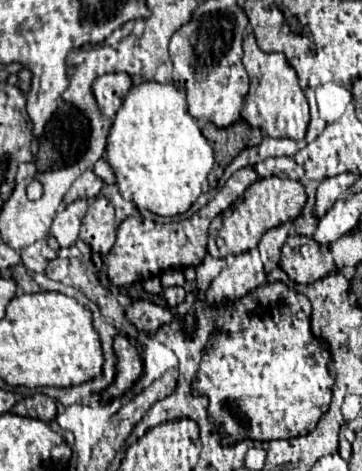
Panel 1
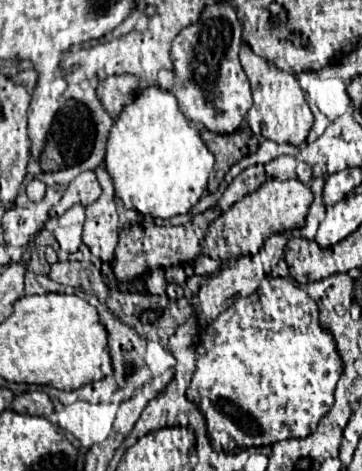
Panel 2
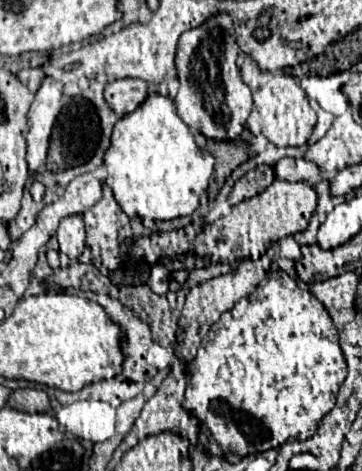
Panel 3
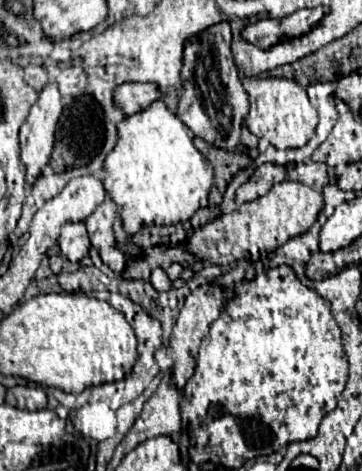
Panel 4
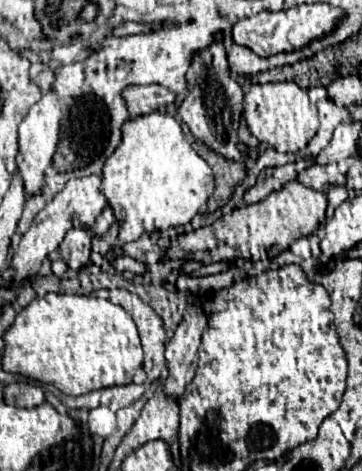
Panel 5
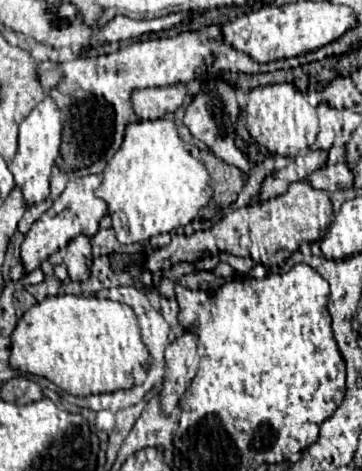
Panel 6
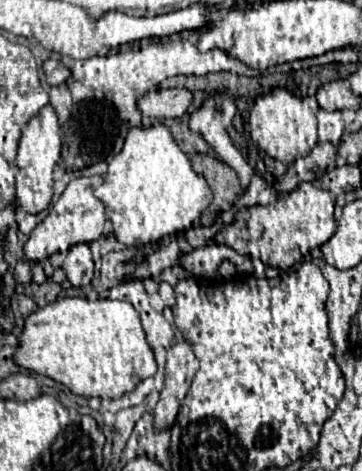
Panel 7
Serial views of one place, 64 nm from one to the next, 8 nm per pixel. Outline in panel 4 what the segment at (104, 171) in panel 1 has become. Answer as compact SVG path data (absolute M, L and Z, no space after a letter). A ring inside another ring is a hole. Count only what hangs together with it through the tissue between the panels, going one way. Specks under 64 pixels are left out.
M106 198L96 208L96 212L92 216L88 216L88 220L86 220L90 242L100 252L102 260L104 260L104 254L110 254L112 248L116 248L114 234L112 234L114 220L116 220L116 204L110 198Z

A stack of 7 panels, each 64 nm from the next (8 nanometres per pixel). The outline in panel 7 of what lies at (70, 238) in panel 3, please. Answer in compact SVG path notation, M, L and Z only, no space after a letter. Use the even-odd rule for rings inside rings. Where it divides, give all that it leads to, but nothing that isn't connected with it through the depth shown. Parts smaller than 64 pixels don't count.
M88 244L72 246L64 264L62 264L62 270L74 288L88 286L94 276L94 262L92 262L92 254L90 254Z

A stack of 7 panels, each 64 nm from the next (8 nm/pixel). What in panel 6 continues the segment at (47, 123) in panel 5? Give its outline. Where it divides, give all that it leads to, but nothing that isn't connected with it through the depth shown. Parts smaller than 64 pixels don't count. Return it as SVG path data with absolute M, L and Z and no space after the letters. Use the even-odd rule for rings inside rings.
M46 96L30 112L30 116L20 124L18 152L16 152L16 158L10 164L16 186L22 190L24 202L28 206L44 202L48 198L48 194L50 194L50 172L52 172L52 166L54 166L54 162L56 162L58 154L60 154L60 136L62 136L60 110L56 108L54 100L50 96Z

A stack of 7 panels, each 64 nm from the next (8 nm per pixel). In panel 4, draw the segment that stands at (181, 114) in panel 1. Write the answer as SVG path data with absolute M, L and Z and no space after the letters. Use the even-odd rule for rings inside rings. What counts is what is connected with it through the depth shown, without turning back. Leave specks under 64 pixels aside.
M162 100L154 102L144 112L126 116L118 124L118 144L108 154L104 162L104 170L108 174L104 180L106 194L118 206L122 226L128 238L138 234L144 226L150 224L172 226L190 220L202 206L202 200L208 198L208 192L212 188L212 164L194 148L192 138L188 136L188 128L174 112L168 110L168 106Z

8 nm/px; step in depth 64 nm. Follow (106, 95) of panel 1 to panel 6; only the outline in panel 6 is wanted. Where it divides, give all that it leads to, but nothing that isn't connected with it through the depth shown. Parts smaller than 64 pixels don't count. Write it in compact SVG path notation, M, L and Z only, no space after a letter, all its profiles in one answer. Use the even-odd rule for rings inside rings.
M166 86L166 88L146 88L132 94L132 106L140 120L158 120L166 114L176 112L184 106L188 94L184 88Z

